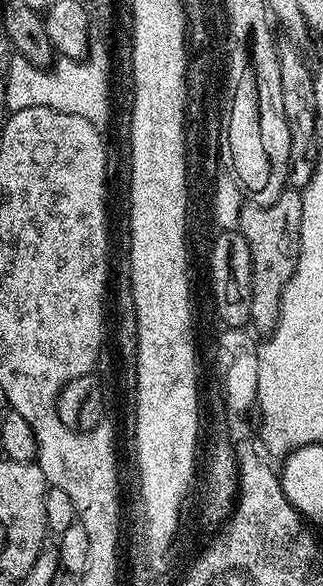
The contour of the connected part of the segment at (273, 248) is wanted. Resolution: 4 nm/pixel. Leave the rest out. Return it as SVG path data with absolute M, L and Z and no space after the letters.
M286 189L278 197L278 201L271 203L269 207L258 207L255 205L245 206L240 213L240 226L238 228L241 235L246 237L250 245L250 261L252 262L252 292L250 293L250 323L257 332L261 331L261 336L271 336L280 320L280 306L282 305L282 293L294 277L294 269L298 265L300 256L300 246L298 245L298 232L302 230L302 197L300 191L296 189Z

